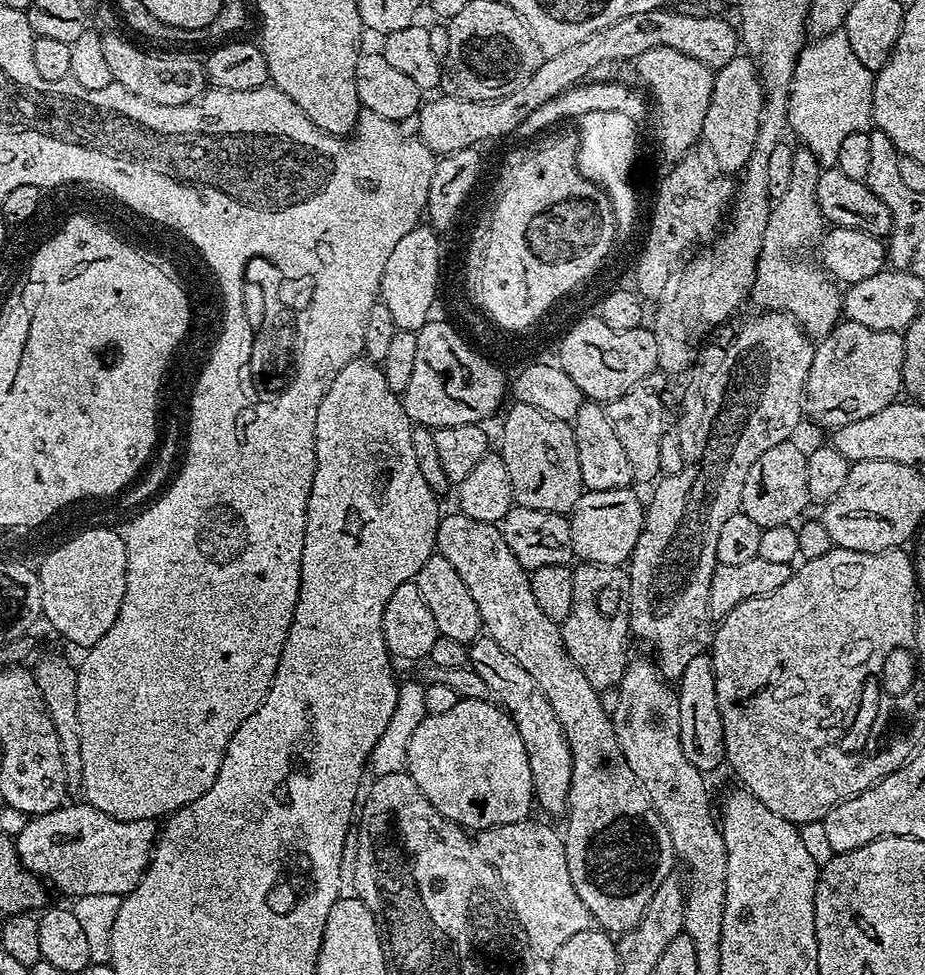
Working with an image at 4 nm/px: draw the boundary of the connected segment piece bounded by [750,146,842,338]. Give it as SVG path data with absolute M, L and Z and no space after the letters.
M805 146L796 148L794 163L790 173L790 182L780 196L771 201L766 222L766 234L762 238L762 250L756 263L756 277L752 280L750 300L757 304L760 310L775 310L788 312L799 322L801 328L812 338L823 338L828 331L842 320L842 292L837 281L833 280L819 263L808 261L808 247L819 241L826 228L822 210L818 206L818 178L822 165L814 153Z

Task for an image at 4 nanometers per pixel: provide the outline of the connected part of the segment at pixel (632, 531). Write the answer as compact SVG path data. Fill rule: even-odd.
M631 487L611 488L590 492L581 491L580 503L570 513L572 551L581 561L590 564L620 566L632 555L638 534L644 528L642 500L632 493Z

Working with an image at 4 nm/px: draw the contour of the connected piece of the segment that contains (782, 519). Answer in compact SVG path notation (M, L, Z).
M793 442L770 446L746 470L746 482L742 486L740 507L747 516L754 518L760 528L769 528L779 524L792 524L801 515L800 511L810 504L806 490L805 449L800 449Z

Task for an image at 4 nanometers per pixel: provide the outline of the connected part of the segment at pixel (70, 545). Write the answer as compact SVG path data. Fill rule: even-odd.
M112 526L102 532L90 532L75 540L72 535L65 539L48 557L38 564L42 586L43 619L64 640L77 644L81 650L94 647L114 626L118 610L122 610L122 598L126 594L128 551L123 535Z

